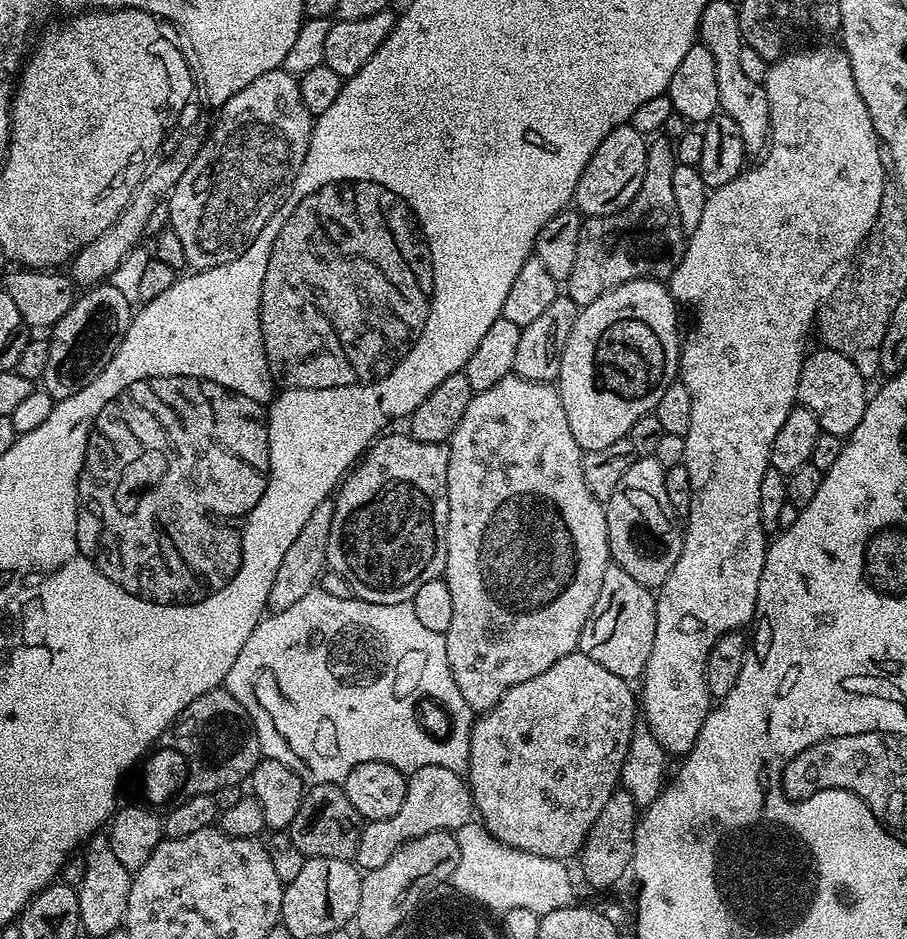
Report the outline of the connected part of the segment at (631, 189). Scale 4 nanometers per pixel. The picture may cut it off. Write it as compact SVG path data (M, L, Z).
M631 123L619 124L594 150L590 162L586 162L586 170L582 170L582 178L578 178L574 204L585 217L612 216L615 212L623 212L634 202L634 194L638 194L638 186L642 186L642 174L646 174L646 158L648 157L649 141L638 130L634 130Z

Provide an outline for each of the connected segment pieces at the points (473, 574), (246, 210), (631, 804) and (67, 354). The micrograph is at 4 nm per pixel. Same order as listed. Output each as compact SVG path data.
M513 374L502 378L502 382L497 382L496 385L490 386L490 390L482 390L475 393L470 406L466 406L466 414L462 414L462 422L458 422L458 426L454 430L452 439L448 444L448 453L450 454L450 466L446 474L446 482L448 483L448 533L446 534L446 566L444 567L442 579L450 586L450 598L454 602L454 614L450 617L450 626L447 632L444 633L446 658L448 659L448 668L454 674L456 691L462 694L465 705L471 708L473 713L483 714L490 711L503 698L506 690L510 690L530 678L538 678L538 674L542 674L542 670L550 670L550 666L554 666L554 662L558 662L558 658L566 658L566 654L579 649L580 635L590 618L590 614L594 610L594 602L598 602L598 590L602 590L602 574L606 574L610 563L608 527L606 526L606 514L604 513L605 505L601 501L596 500L594 494L590 494L590 490L586 486L586 478L582 474L582 449L578 446L578 442L574 442L574 434L570 434L570 422L566 422L566 410L562 406L562 398L559 391L551 383L543 384L537 380L527 380Z
M284 71L267 72L262 78L254 78L250 86L238 90L234 98L219 105L220 117L205 135L200 153L172 187L166 201L168 216L172 219L170 226L182 241L182 250L186 250L193 269L222 266L242 255L288 195L292 180L306 158L314 117L302 102L299 79Z
M623 790L613 792L606 806L602 806L602 814L598 814L594 826L590 826L590 834L578 853L580 872L590 887L608 888L618 883L624 875L629 875L637 823L638 805L631 794Z
M101 282L85 292L88 292L85 296L84 293L77 295L70 310L66 310L66 314L62 314L59 322L50 329L50 362L46 362L42 388L53 401L70 398L94 382L110 358L114 358L126 330L132 325L134 308L128 305L122 289L115 288L112 282Z

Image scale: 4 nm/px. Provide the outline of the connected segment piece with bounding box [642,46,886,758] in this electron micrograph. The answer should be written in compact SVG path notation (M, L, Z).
M843 47L816 48L813 52L796 51L789 51L784 59L775 61L769 67L768 77L763 82L770 102L772 127L770 143L762 156L764 161L754 165L753 168L751 165L741 172L738 178L734 178L734 182L726 182L726 186L709 191L706 210L702 210L698 230L694 230L687 237L684 257L673 267L672 275L666 284L677 305L689 304L692 308L700 308L696 312L696 325L692 328L693 340L683 345L678 369L684 384L690 390L692 399L690 430L683 437L686 442L683 464L690 474L692 501L686 517L682 554L678 562L674 562L674 570L670 570L666 582L660 585L656 596L654 650L650 650L650 658L646 662L642 677L642 685L644 684L642 716L643 719L644 716L648 719L647 727L654 734L657 742L664 747L665 752L677 758L683 757L696 744L698 734L710 711L710 697L706 686L706 662L714 642L722 634L743 629L745 627L743 624L751 625L756 615L758 582L762 578L766 551L766 533L758 510L758 490L762 490L762 474L766 474L770 466L770 450L774 446L774 434L782 430L782 422L786 422L786 414L790 414L790 410L798 400L796 391L800 381L800 371L805 362L800 356L800 340L810 340L810 337L804 333L804 328L808 328L808 316L812 316L812 307L816 304L816 280L820 272L828 268L830 257L844 256L844 252L852 248L853 242L864 236L868 224L872 224L872 216L876 216L876 200L880 200L881 175L886 171L882 141L876 135L872 119L866 110L866 102L862 102L862 94L858 94L858 86L854 86L854 74L850 70L850 62Z

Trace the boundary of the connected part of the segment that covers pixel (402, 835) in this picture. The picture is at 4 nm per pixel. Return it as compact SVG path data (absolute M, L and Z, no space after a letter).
M422 764L408 776L406 798L402 807L391 818L369 820L361 827L358 850L354 857L357 868L364 872L383 866L390 854L397 852L401 844L431 832L451 832L473 823L474 805L472 789L461 773L450 770L447 764Z

